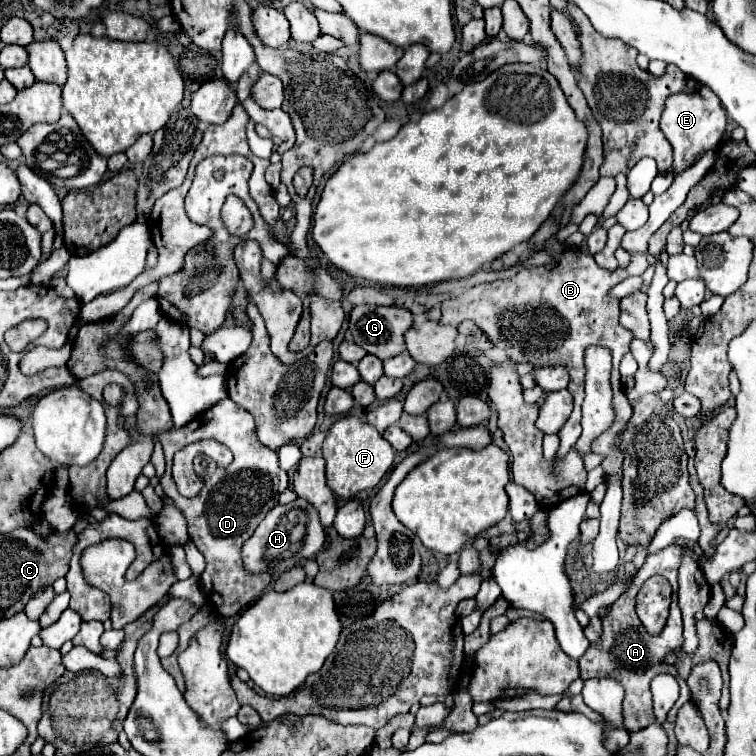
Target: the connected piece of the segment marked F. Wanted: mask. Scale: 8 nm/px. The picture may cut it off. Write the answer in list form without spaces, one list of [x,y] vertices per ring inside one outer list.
[[[342,416],[336,420],[322,444],[322,454],[326,460],[326,480],[338,498],[350,500],[362,490],[372,490],[380,484],[384,474],[394,464],[394,448],[384,440],[384,436],[370,424],[356,416]]]

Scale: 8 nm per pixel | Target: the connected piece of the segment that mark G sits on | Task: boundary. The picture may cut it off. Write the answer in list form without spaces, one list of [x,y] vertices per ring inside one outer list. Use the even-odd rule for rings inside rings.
[[[360,304],[354,306],[350,312],[350,320],[348,320],[348,330],[354,338],[354,342],[358,346],[362,346],[368,354],[378,356],[380,360],[398,356],[406,350],[404,344],[404,334],[406,330],[412,326],[414,316],[410,310],[406,308],[398,308],[398,306],[376,306],[376,304]]]

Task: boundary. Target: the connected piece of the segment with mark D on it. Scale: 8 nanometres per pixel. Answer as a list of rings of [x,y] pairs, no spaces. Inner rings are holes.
[[[230,398],[220,400],[214,408],[206,410],[202,418],[194,418],[190,424],[182,428],[162,432],[158,438],[166,454],[166,472],[160,478],[160,484],[164,488],[164,494],[174,500],[174,504],[188,520],[188,532],[192,534],[196,548],[206,558],[206,568],[200,576],[206,604],[212,606],[222,616],[236,616],[242,608],[260,598],[264,588],[272,582],[270,572],[266,574],[246,572],[240,550],[244,540],[252,536],[254,528],[260,524],[266,512],[278,504],[278,496],[288,488],[288,474],[278,466],[278,452],[258,442],[254,418],[244,408],[234,404]],[[204,438],[222,442],[226,448],[230,448],[230,452],[234,454],[234,462],[230,464],[230,468],[226,468],[226,480],[208,482],[208,488],[204,488],[206,496],[184,498],[178,494],[174,480],[170,476],[172,456],[186,444]]]

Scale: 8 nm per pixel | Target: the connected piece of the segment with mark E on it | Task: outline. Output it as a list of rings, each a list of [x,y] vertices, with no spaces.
[[[688,78],[686,88],[666,100],[660,126],[674,148],[674,172],[682,172],[684,168],[692,166],[698,154],[714,150],[720,144],[726,132],[726,118],[726,110],[722,108],[718,96],[694,78]]]

